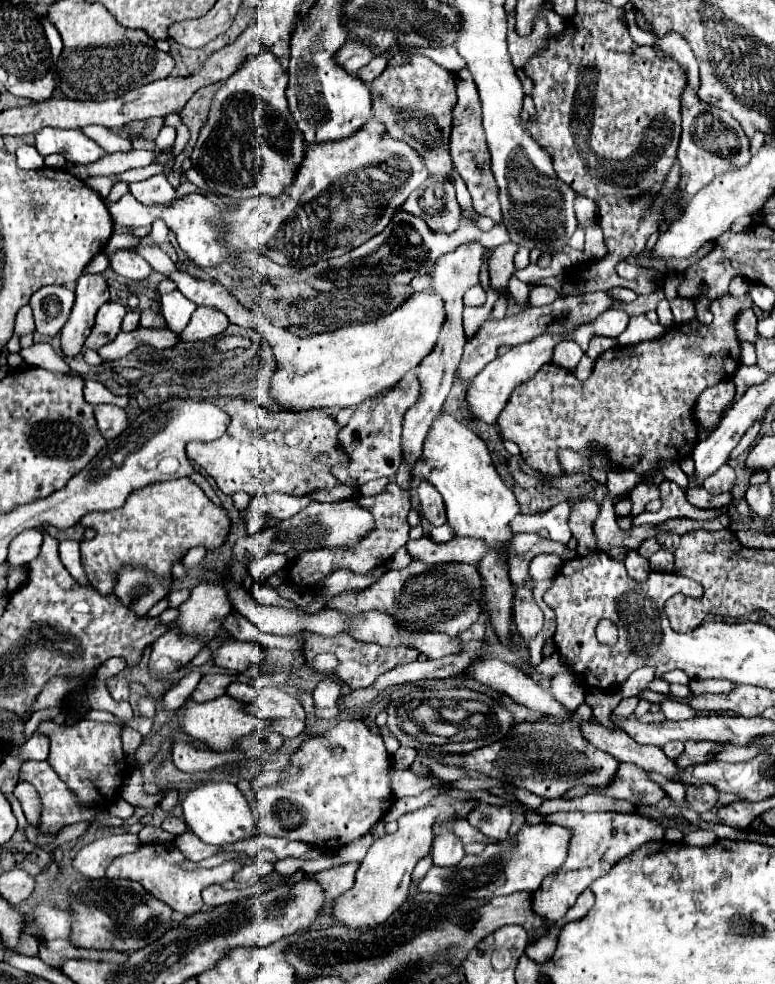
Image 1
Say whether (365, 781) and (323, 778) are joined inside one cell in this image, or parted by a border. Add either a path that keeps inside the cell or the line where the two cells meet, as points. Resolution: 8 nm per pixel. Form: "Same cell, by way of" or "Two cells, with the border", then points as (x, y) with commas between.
Same cell, by way of (352, 795), (337, 788)

